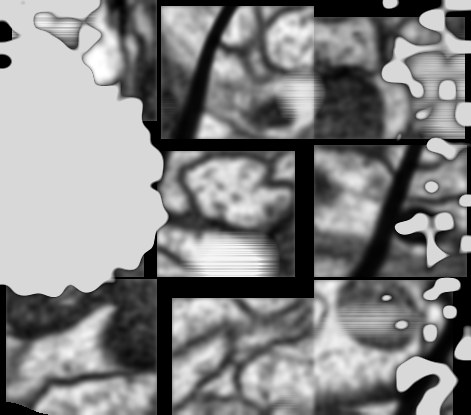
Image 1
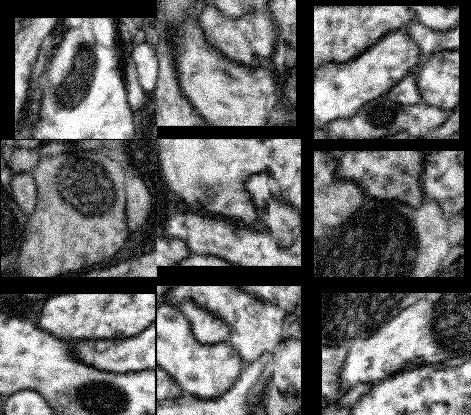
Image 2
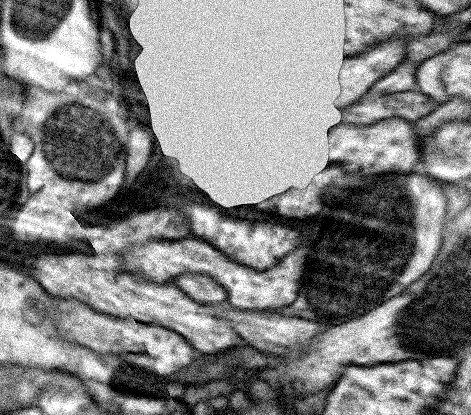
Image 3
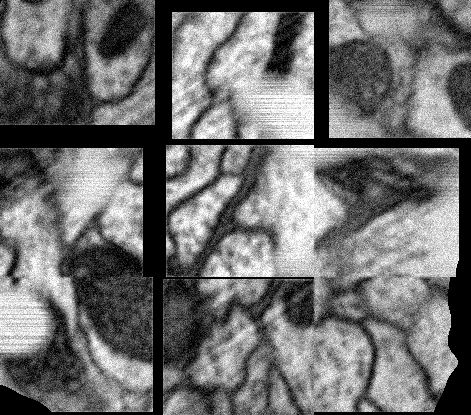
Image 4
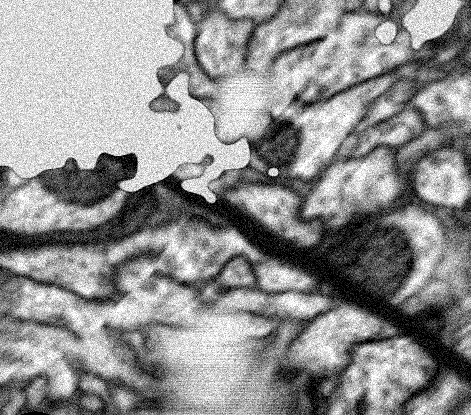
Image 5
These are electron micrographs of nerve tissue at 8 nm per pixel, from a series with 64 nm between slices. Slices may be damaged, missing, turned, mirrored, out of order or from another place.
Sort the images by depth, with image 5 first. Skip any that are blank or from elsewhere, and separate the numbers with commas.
5, 4, 3, 1, 2

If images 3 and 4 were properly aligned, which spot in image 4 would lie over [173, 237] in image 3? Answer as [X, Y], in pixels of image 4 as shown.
[224, 153]

